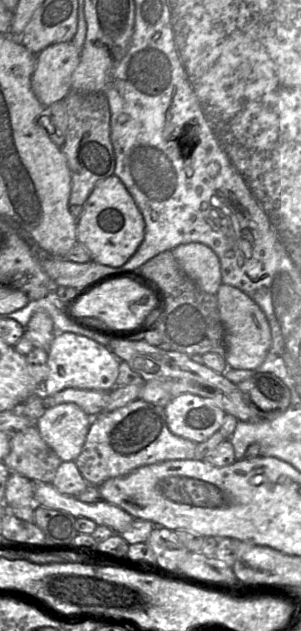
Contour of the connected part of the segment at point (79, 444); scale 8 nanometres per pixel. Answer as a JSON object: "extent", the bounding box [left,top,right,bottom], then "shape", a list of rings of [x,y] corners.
{"extent":[36,403,92,461],"shape":[[[74,403],[47,408],[36,421],[43,440],[62,461],[75,461],[82,451],[92,417]]]}

